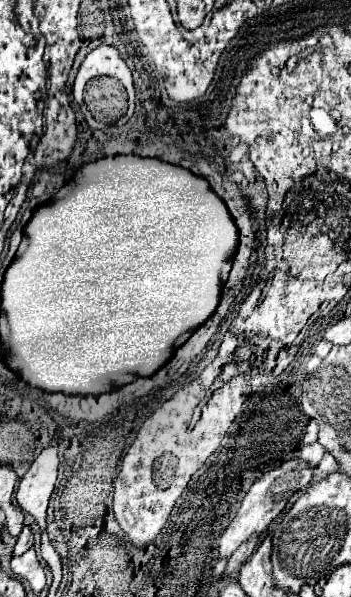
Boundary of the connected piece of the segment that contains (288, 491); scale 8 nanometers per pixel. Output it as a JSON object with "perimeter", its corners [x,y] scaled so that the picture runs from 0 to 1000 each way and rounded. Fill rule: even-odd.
{"perimeter":[[[849,769],[849,772],[815,772],[798,782],[758,789],[712,816],[712,822],[689,836],[689,846],[684,846],[672,866],[661,869],[661,876],[621,899],[621,933],[655,933],[684,916],[684,910],[695,910],[718,893],[752,893],[764,886],[764,879],[809,856],[821,836],[843,822],[877,816],[889,809],[889,799],[895,799],[895,782],[877,772],[860,772],[860,769]]]}

